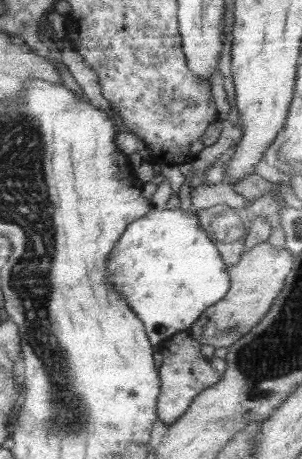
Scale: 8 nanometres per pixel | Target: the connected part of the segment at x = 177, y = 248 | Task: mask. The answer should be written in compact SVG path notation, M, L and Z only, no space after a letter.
M154 207L148 216L130 225L114 250L107 271L111 273L115 289L129 301L138 317L145 321L150 339L158 348L177 333L191 330L208 309L224 299L231 287L231 277L226 273L220 248L200 225L196 210L188 212L181 207L177 210Z

